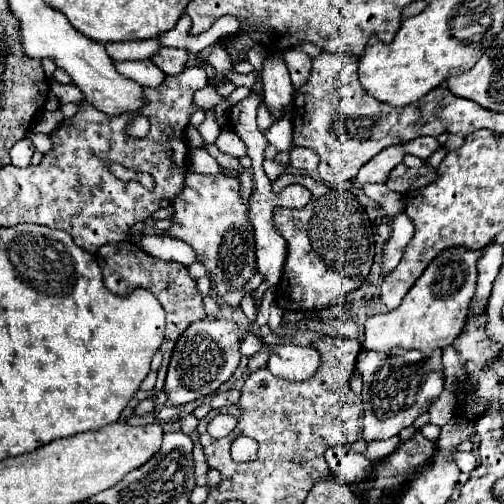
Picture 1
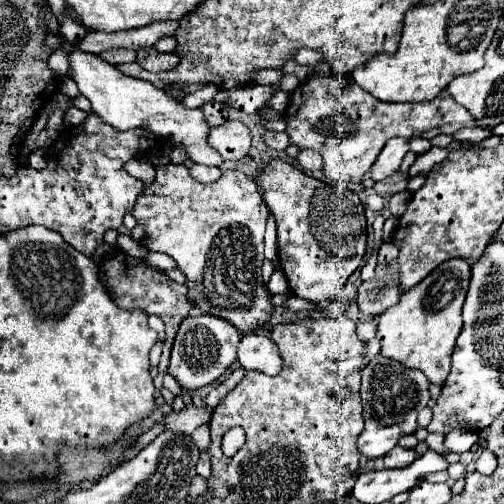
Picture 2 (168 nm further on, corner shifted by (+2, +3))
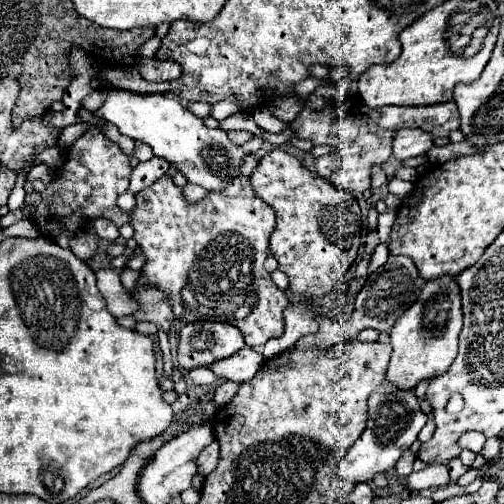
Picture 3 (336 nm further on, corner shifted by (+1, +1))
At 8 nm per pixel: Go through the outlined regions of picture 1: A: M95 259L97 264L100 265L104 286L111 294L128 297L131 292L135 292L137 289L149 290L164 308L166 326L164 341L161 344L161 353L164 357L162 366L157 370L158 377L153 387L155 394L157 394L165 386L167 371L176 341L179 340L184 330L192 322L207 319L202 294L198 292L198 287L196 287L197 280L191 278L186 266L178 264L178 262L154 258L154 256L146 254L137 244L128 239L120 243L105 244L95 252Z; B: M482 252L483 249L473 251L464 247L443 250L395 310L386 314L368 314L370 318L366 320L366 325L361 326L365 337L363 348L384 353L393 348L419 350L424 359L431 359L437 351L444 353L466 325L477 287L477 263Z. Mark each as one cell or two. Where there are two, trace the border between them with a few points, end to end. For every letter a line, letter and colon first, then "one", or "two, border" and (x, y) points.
A: one
B: one

